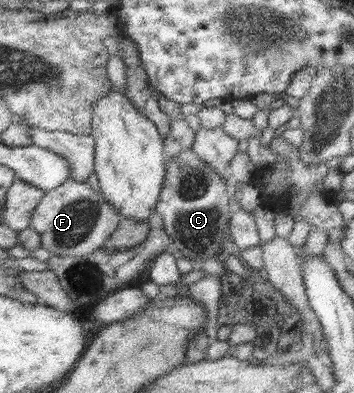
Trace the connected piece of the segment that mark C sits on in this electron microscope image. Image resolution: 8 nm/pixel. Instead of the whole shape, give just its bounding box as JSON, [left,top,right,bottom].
[154,148,229,265]

